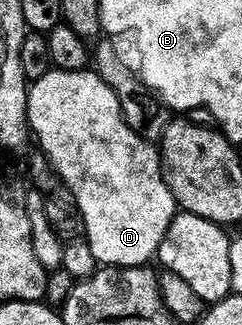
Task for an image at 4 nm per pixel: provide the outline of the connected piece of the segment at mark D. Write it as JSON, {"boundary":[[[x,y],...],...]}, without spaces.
{"boundary":[[[51,67],[50,72],[44,74],[44,78],[29,81],[26,89],[26,122],[33,139],[34,136],[38,139],[39,144],[37,145],[40,147],[40,151],[50,161],[50,167],[56,173],[57,179],[66,183],[66,188],[70,191],[70,196],[74,199],[79,214],[82,215],[82,224],[86,227],[84,238],[88,242],[88,246],[92,246],[92,254],[98,259],[99,265],[115,268],[136,268],[145,265],[150,260],[153,261],[160,242],[164,238],[172,218],[176,215],[176,205],[162,171],[162,157],[159,149],[151,141],[146,140],[143,136],[138,136],[130,129],[128,122],[122,117],[118,95],[112,90],[112,86],[108,86],[108,82],[100,79],[97,71],[94,70],[77,72],[76,70],[60,70]]]}

